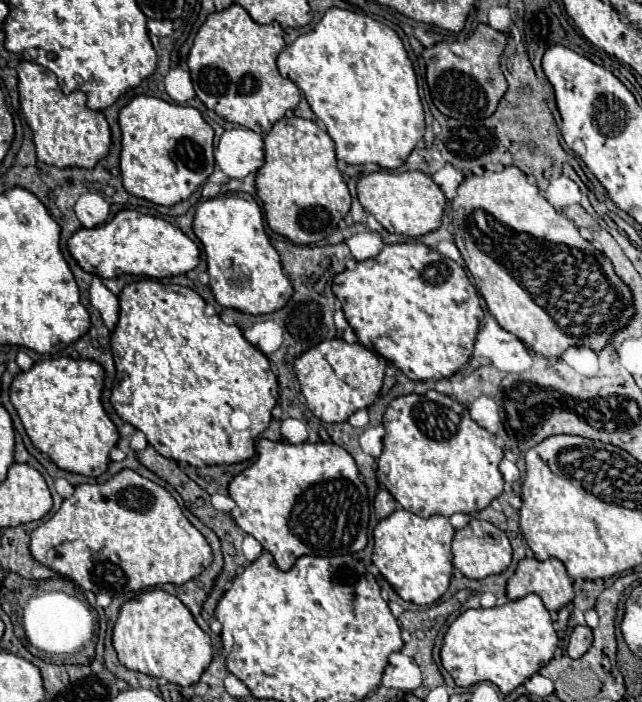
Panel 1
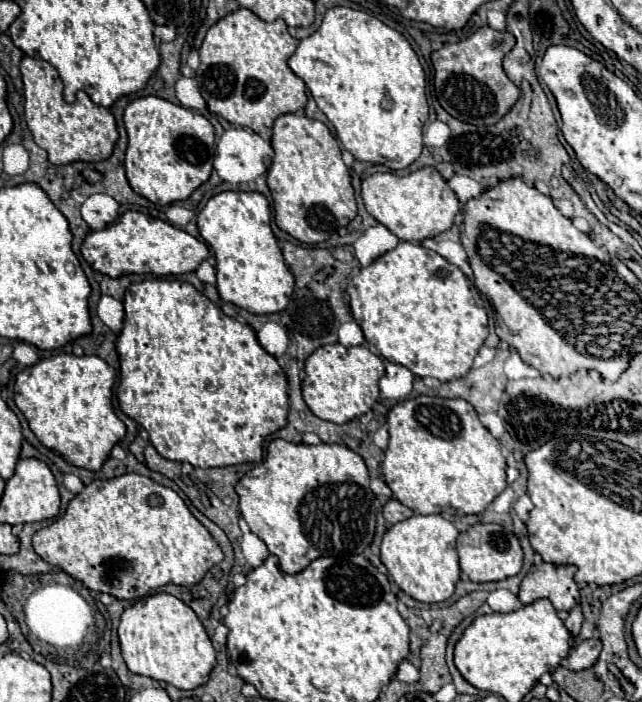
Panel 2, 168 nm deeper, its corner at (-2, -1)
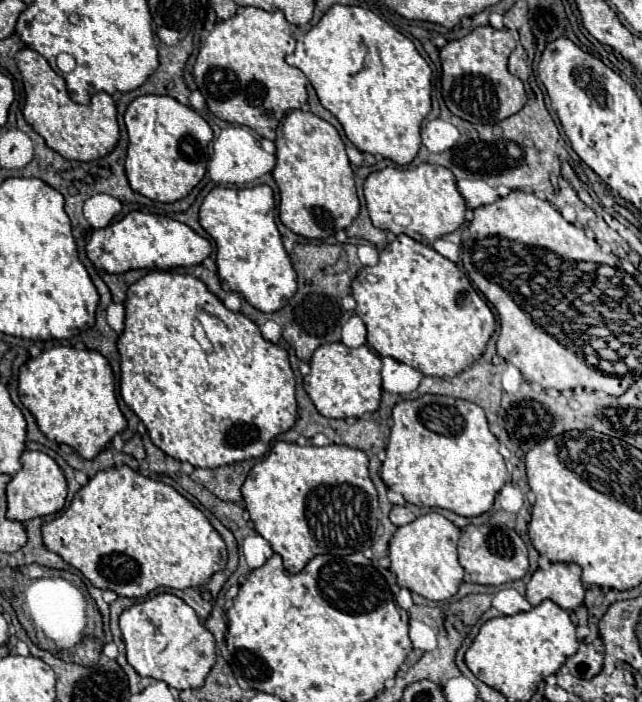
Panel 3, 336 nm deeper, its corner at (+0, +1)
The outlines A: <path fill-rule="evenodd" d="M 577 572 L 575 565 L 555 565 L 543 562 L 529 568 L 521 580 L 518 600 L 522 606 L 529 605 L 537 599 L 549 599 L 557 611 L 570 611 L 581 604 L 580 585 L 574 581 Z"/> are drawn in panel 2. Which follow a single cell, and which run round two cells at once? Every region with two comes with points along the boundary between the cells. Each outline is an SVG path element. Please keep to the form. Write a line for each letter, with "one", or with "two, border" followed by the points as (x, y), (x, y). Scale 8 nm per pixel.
A: one

